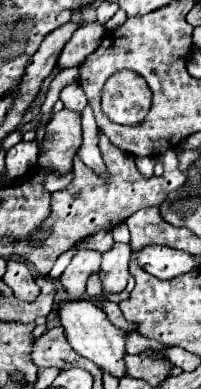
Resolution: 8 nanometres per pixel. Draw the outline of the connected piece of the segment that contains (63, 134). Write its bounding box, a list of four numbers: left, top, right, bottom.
[39,109,83,173]

